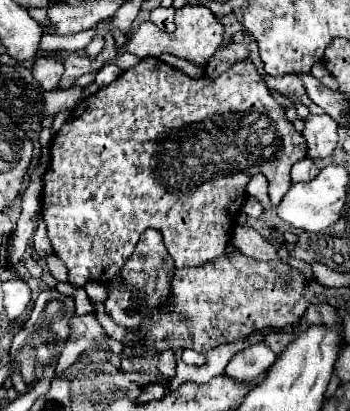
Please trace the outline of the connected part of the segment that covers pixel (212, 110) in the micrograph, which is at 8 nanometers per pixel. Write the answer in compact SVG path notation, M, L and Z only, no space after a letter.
M149 57L149 59L143 59L137 67L121 73L109 87L99 89L97 93L83 99L73 109L73 113L69 115L65 125L59 129L59 133L55 133L55 137L51 141L49 157L51 157L49 159L49 171L43 175L43 209L41 209L41 215L47 223L47 233L49 233L49 239L51 239L53 253L69 269L67 281L75 289L79 289L79 287L85 287L85 283L89 283L89 281L111 283L115 279L115 275L121 273L123 265L127 263L129 255L133 253L133 249L139 241L139 235L149 227L157 229L163 235L163 243L165 243L169 255L173 257L177 269L199 267L201 263L209 263L211 259L221 257L223 251L225 251L225 245L231 239L237 213L241 211L241 205L245 201L245 185L251 179L251 175L263 173L267 177L271 205L277 207L281 203L283 195L291 187L289 171L291 171L293 163L305 159L305 139L299 131L295 131L293 123L285 117L285 109L279 107L279 103L273 99L263 77L257 73L257 69L251 61L245 59L241 63L235 63L219 79L211 81L207 77L191 79L189 75L183 75L183 71L177 71L177 69L169 67L167 63L161 63L161 59Z

